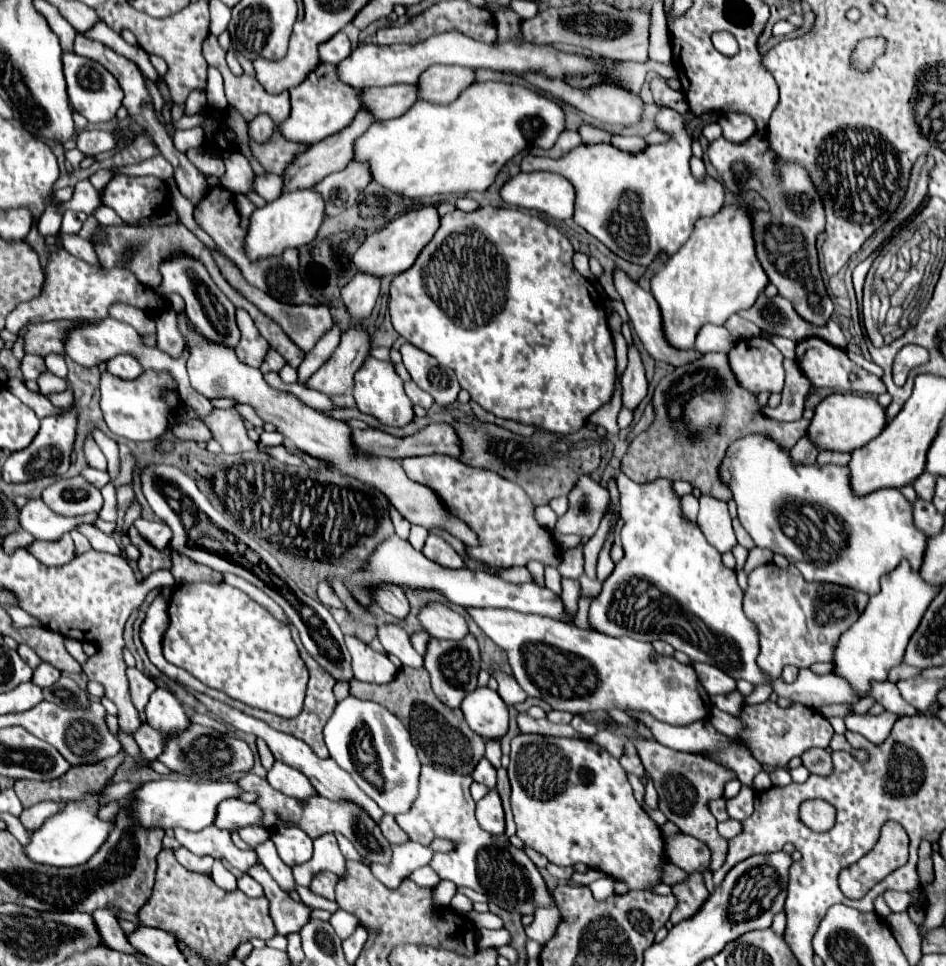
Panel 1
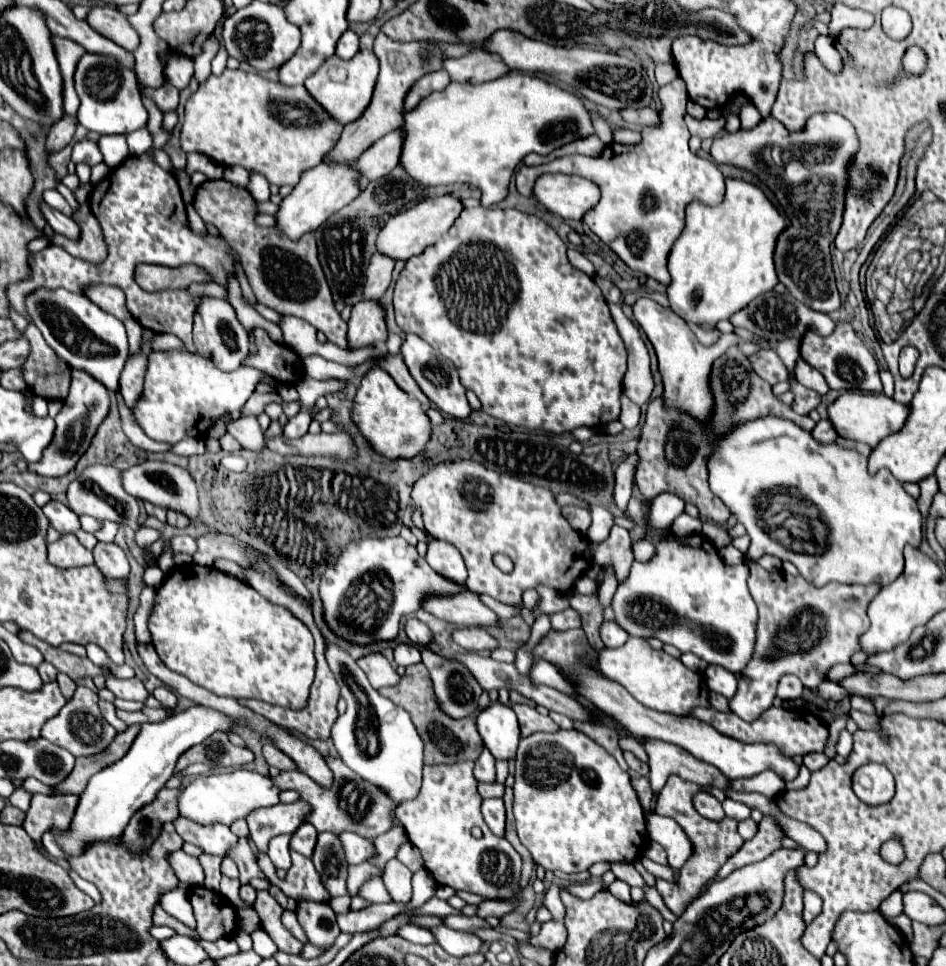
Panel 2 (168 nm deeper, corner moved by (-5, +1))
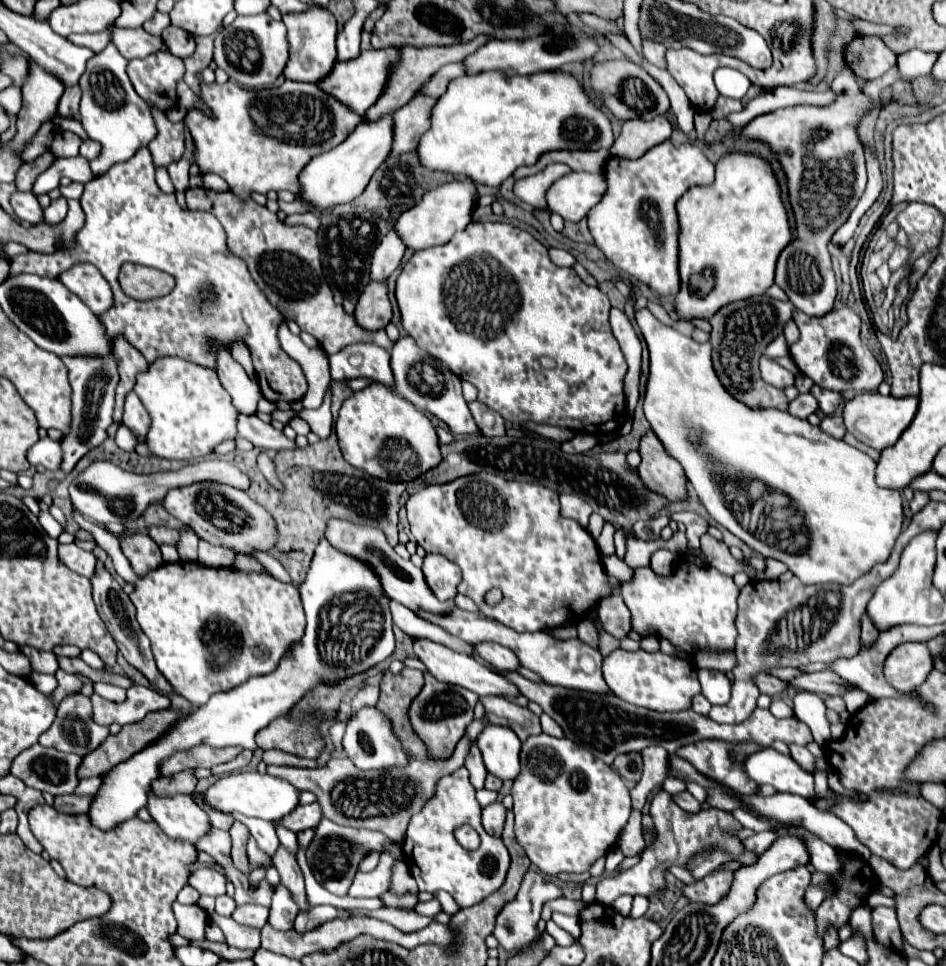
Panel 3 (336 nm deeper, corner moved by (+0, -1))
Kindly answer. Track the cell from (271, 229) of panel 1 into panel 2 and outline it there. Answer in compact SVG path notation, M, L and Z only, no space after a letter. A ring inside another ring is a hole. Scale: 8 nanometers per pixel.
M320 162L318 166L310 168L304 172L296 188L288 198L280 202L278 212L274 214L276 218L276 230L290 240L300 240L306 232L314 232L320 228L334 212L342 210L346 204L350 204L356 196L360 194L358 190L358 172L352 168L352 164L330 164L330 162Z

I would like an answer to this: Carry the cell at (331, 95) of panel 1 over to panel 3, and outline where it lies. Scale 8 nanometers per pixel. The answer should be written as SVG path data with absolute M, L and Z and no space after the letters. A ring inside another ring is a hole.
M399 48L367 50L367 52L361 52L359 58L353 58L351 62L337 62L331 74L317 86L323 86L327 94L331 94L333 98L339 98L339 102L347 102L351 110L363 116L379 100L379 94L383 94L395 62L399 62Z

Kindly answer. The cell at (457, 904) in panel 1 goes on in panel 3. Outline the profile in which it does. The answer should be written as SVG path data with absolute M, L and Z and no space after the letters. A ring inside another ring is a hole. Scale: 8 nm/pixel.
M431 898L429 902L417 902L417 904L415 904L415 912L419 912L419 914L425 914L425 916L433 918L435 914L439 914L439 912L441 912L441 904L439 904L435 898Z

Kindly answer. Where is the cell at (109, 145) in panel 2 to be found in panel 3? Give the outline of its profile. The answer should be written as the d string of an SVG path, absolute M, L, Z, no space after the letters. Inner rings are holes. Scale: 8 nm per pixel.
M85 140L85 142L81 144L81 148L79 148L79 154L81 154L83 158L87 158L87 160L93 160L93 158L99 156L99 144L93 142L93 140Z

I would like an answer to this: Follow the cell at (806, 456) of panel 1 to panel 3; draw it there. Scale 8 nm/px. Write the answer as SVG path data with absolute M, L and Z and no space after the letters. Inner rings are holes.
M833 414L833 416L825 416L821 422L821 430L833 438L843 438L845 436L845 424L841 414Z

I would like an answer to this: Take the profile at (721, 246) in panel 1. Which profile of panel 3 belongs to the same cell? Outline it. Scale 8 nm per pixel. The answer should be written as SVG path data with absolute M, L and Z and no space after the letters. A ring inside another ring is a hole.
M729 152L723 154L719 158L719 162L715 164L715 180L709 186L693 186L689 188L679 200L677 200L677 212L679 212L679 222L681 222L681 234L679 234L679 274L681 274L681 290L675 296L675 312L671 314L677 320L689 320L689 318L709 318L711 314L715 314L715 310L723 308L727 302L735 302L735 300L747 300L751 296L761 296L771 284L773 284L773 276L775 276L775 264L777 258L781 254L781 250L787 246L787 242L793 240L791 234L791 226L789 226L789 218L787 218L787 210L783 206L783 198L781 198L781 188L779 188L779 180L771 168L771 164L757 156L757 154L749 154L749 152Z

